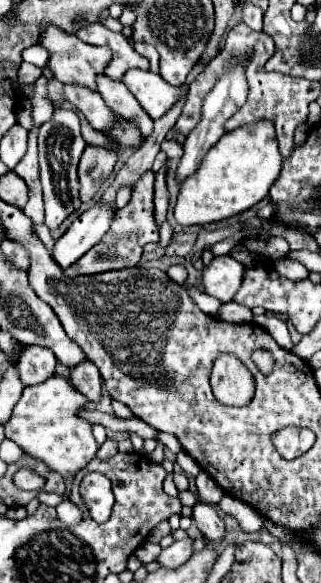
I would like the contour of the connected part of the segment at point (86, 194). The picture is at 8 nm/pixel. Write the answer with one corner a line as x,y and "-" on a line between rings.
87,145
81,161
79,161
79,199
83,203
89,203
97,189
105,183
105,179
111,175
113,167
115,167
117,155
113,155
113,151
105,151
103,147
93,147

